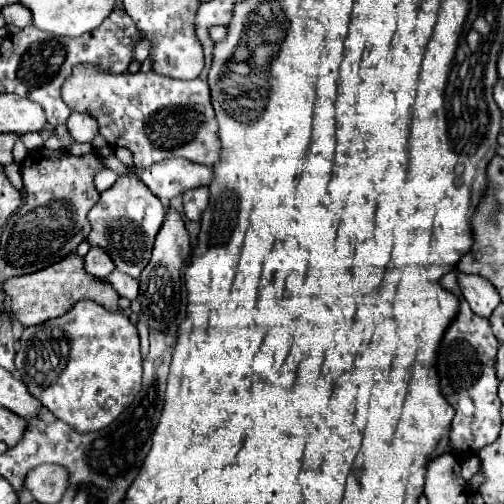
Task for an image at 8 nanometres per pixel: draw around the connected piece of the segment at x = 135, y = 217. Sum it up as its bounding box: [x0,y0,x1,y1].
[87,176,165,278]

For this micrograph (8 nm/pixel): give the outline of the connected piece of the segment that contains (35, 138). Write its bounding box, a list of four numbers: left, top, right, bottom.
[21,132,43,152]

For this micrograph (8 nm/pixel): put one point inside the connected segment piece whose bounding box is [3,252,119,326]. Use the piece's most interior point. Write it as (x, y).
(45, 294)

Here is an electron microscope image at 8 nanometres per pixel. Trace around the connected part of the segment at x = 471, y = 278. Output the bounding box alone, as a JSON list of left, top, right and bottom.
[457,272,501,318]

